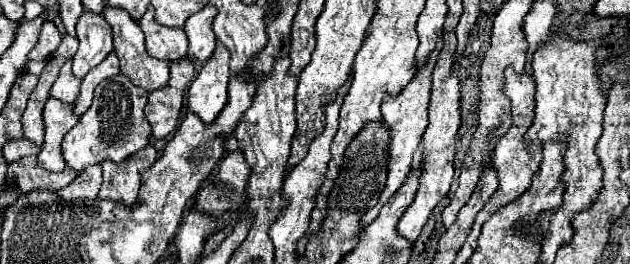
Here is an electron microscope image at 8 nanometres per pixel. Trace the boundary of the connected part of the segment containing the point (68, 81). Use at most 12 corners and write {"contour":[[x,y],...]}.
{"contour":[[71,61],[61,67],[51,97],[75,103],[81,79],[71,73]]}

